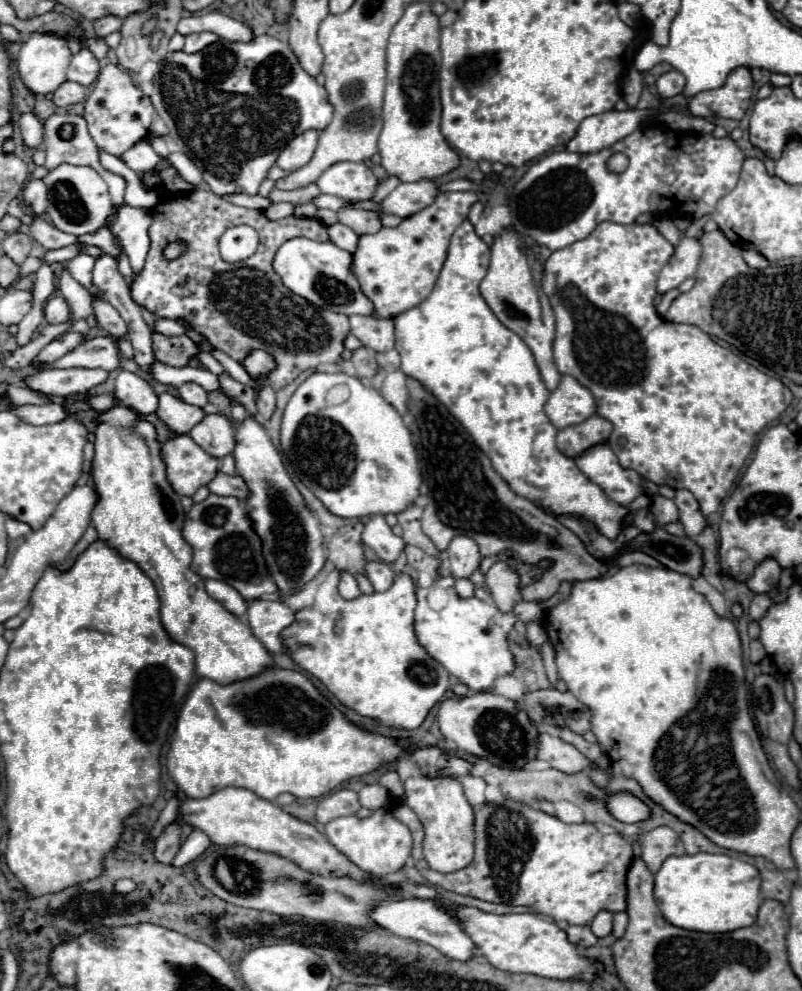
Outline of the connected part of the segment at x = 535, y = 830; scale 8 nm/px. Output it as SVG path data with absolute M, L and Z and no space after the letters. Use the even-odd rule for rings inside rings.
M386 772L380 778L380 784L388 788L392 798L396 800L392 814L402 820L414 836L412 858L428 884L486 902L528 906L538 914L546 914L554 920L580 926L590 924L602 910L626 910L626 874L634 860L634 854L632 846L626 842L628 838L618 834L612 826L602 824L600 828L585 820L562 822L556 816L534 810L516 800L508 800L502 806L482 806L474 814L476 854L472 864L458 872L442 874L428 868L422 856L424 832L418 816L408 806L398 802L400 798L404 798L398 774Z

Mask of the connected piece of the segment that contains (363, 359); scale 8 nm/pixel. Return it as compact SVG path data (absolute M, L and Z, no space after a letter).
M358 348L352 354L352 364L356 368L356 376L358 378L372 378L378 372L378 362L374 352L370 352L368 348Z

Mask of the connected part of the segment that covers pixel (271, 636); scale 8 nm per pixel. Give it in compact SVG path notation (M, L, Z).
M254 600L248 606L248 618L254 636L272 654L286 654L286 644L282 644L282 628L288 628L294 622L294 610L282 602Z

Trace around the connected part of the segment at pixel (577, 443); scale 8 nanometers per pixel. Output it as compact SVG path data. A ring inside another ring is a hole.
M594 414L588 420L584 420L582 424L560 430L556 436L556 444L562 454L574 458L574 456L580 456L582 452L586 452L588 448L592 448L594 444L608 442L610 434L612 434L612 424L608 420L604 420L602 416Z

